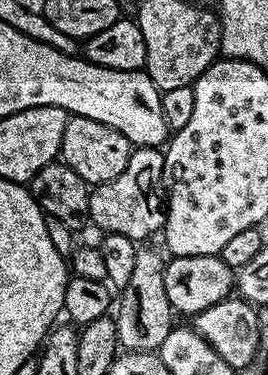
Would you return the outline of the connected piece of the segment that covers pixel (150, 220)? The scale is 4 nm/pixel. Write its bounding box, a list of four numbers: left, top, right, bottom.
[89,148,165,242]

